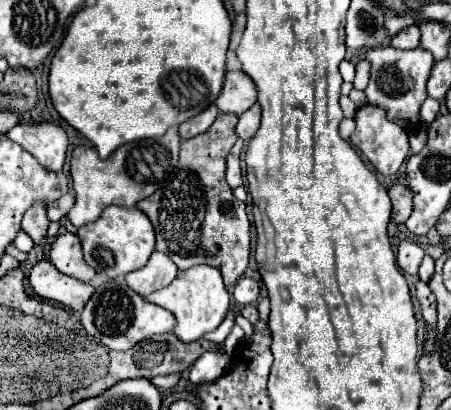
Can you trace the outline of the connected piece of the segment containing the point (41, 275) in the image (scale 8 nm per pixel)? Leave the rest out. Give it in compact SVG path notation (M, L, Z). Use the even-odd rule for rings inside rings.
M41 259L31 269L29 279L31 279L31 287L33 287L35 295L63 303L77 313L83 311L85 303L95 293L95 289L89 283L83 283L79 279L73 279L73 277L57 271L57 267L49 259Z

